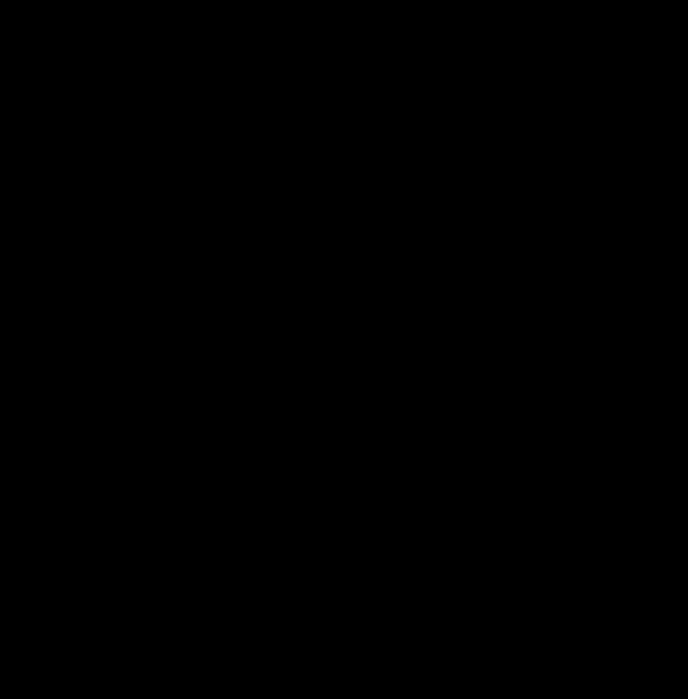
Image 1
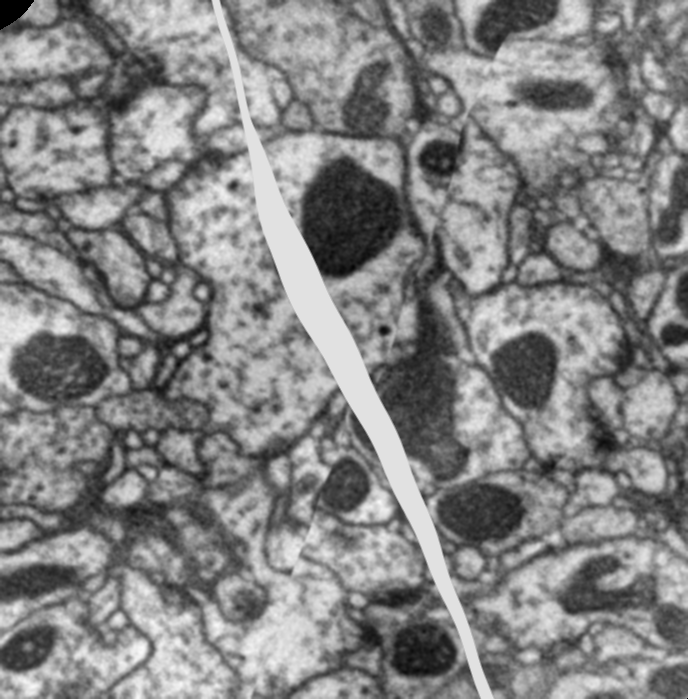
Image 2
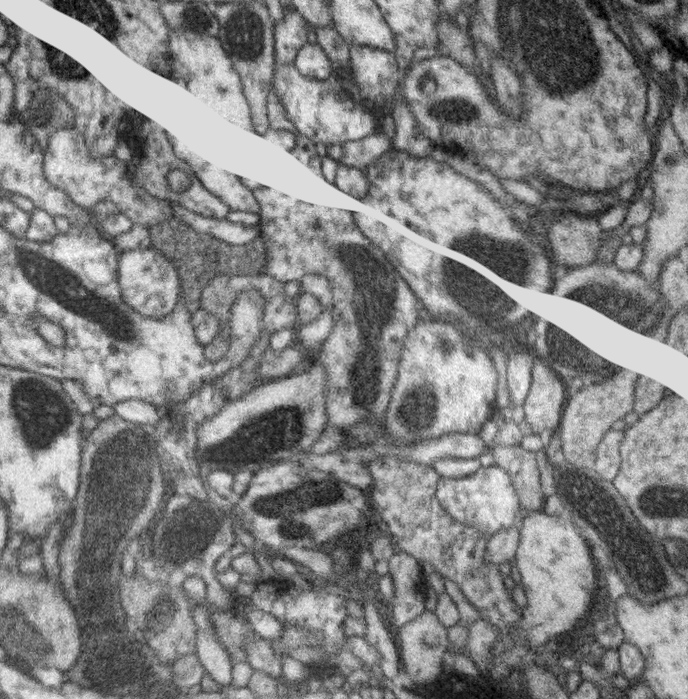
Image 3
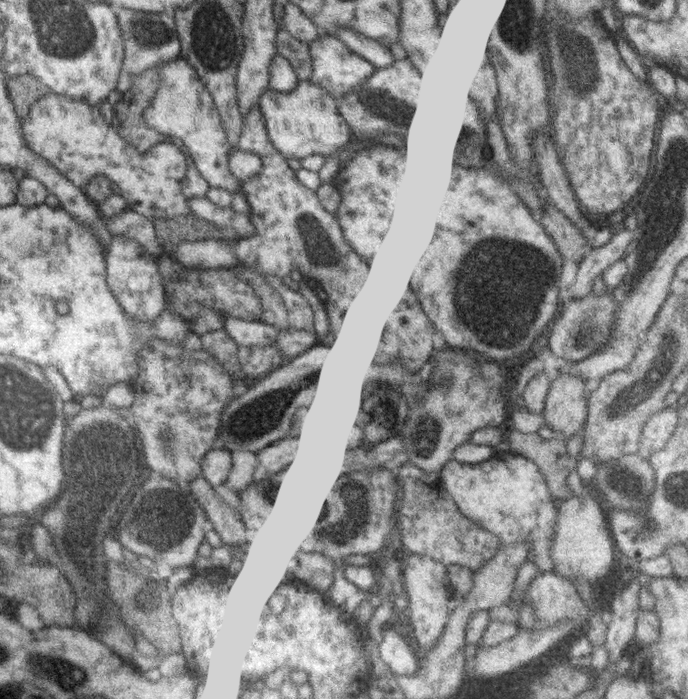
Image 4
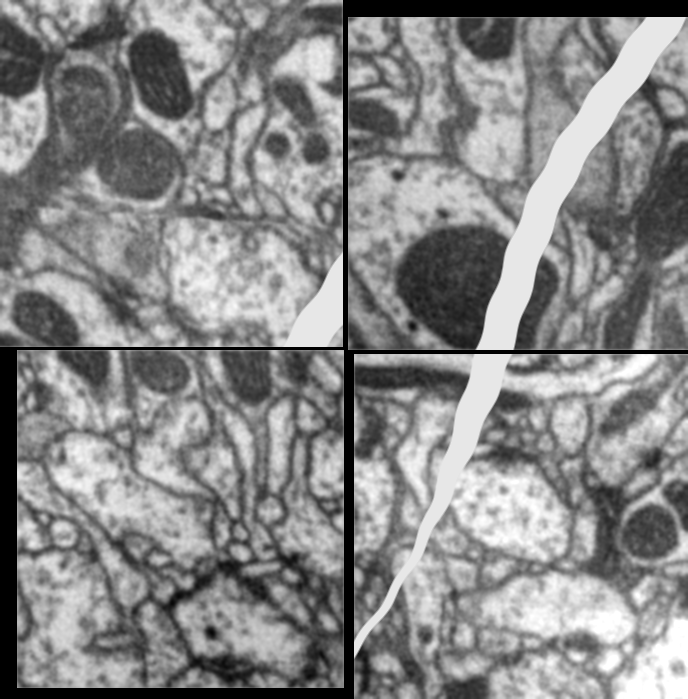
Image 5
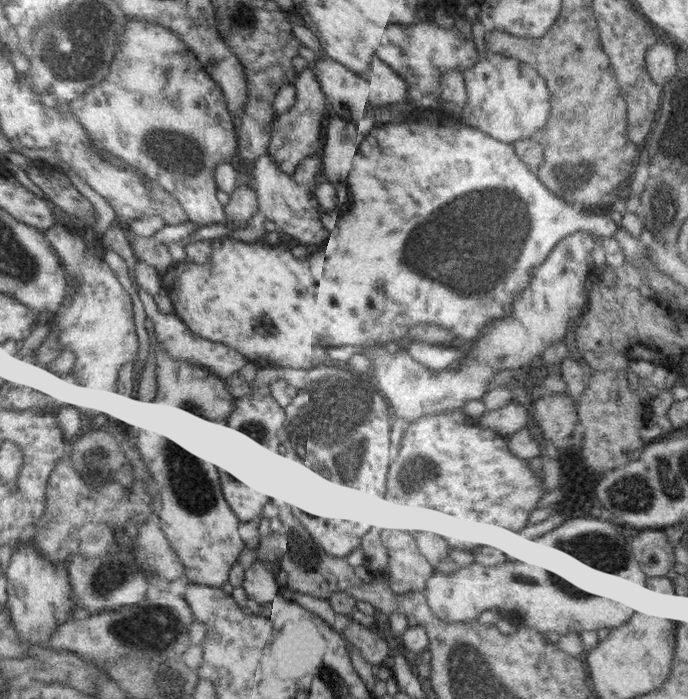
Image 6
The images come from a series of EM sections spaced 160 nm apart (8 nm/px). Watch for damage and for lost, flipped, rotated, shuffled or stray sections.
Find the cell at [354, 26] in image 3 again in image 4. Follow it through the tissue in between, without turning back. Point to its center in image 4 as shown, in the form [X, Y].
[372, 51]

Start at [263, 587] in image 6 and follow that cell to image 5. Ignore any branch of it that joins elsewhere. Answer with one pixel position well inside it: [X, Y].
[250, 121]

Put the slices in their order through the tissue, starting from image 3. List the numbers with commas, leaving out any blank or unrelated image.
3, 4, 5, 6, 2

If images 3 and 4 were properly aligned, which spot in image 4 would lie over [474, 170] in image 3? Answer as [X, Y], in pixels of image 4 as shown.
[500, 188]

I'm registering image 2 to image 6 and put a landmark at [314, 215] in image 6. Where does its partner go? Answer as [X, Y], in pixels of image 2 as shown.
[191, 300]

